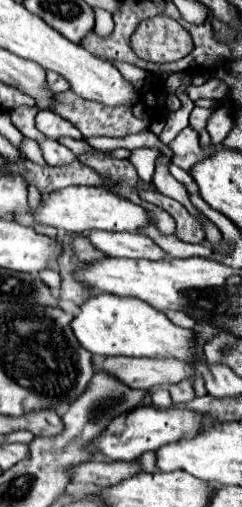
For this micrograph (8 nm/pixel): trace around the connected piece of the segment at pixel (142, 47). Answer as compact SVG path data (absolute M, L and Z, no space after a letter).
M155 16L143 20L131 38L131 46L137 56L151 62L171 62L187 56L193 48L189 32L167 16Z

